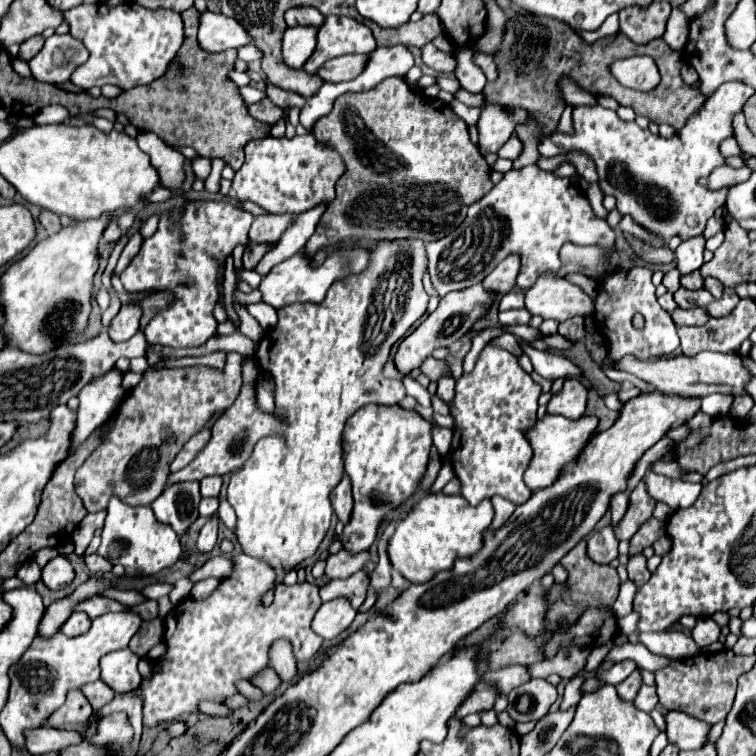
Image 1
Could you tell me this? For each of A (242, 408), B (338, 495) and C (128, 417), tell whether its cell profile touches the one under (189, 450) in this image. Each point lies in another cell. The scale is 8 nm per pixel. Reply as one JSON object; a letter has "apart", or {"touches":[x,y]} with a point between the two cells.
{"A":{"touches":[197,453]},"B":"apart","C":{"touches":[181,448]}}

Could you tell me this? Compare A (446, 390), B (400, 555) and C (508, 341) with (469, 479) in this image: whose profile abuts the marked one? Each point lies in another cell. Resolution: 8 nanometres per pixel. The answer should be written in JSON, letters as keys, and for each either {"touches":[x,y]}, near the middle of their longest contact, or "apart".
{"A":{"touches":[454,394]},"B":{"touches":[470,502]},"C":{"touches":[503,349]}}

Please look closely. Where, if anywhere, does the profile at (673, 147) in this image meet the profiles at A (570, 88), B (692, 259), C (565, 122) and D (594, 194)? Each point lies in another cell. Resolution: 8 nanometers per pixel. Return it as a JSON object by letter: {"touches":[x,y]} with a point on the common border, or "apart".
{"A":{"touches":[585,105]},"B":{"touches":[692,236]},"C":{"touches":[573,125]},"D":{"touches":[601,189]}}

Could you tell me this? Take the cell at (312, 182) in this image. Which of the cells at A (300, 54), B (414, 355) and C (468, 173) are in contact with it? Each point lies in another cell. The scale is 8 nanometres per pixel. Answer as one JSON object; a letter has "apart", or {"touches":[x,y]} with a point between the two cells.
{"A":"apart","B":"apart","C":{"touches":[340,159]}}

